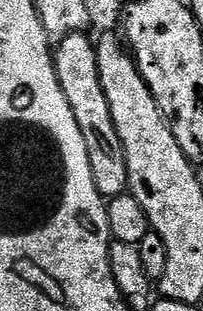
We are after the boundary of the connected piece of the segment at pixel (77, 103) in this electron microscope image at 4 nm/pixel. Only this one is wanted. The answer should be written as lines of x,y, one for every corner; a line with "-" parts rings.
75,32
71,36
66,36
65,39
58,41
53,55
57,78
61,82
61,90
69,102
69,110
73,110
73,118
77,118
77,126
81,126
81,138
85,138
85,150
89,150
89,166
93,170
93,182
100,194
105,198
110,198
124,195
128,191
129,170
125,158
125,146
117,134
117,126
113,126
113,114
109,110
105,90
101,90
101,74
97,74
96,41
90,40
89,37
90,35
82,32

